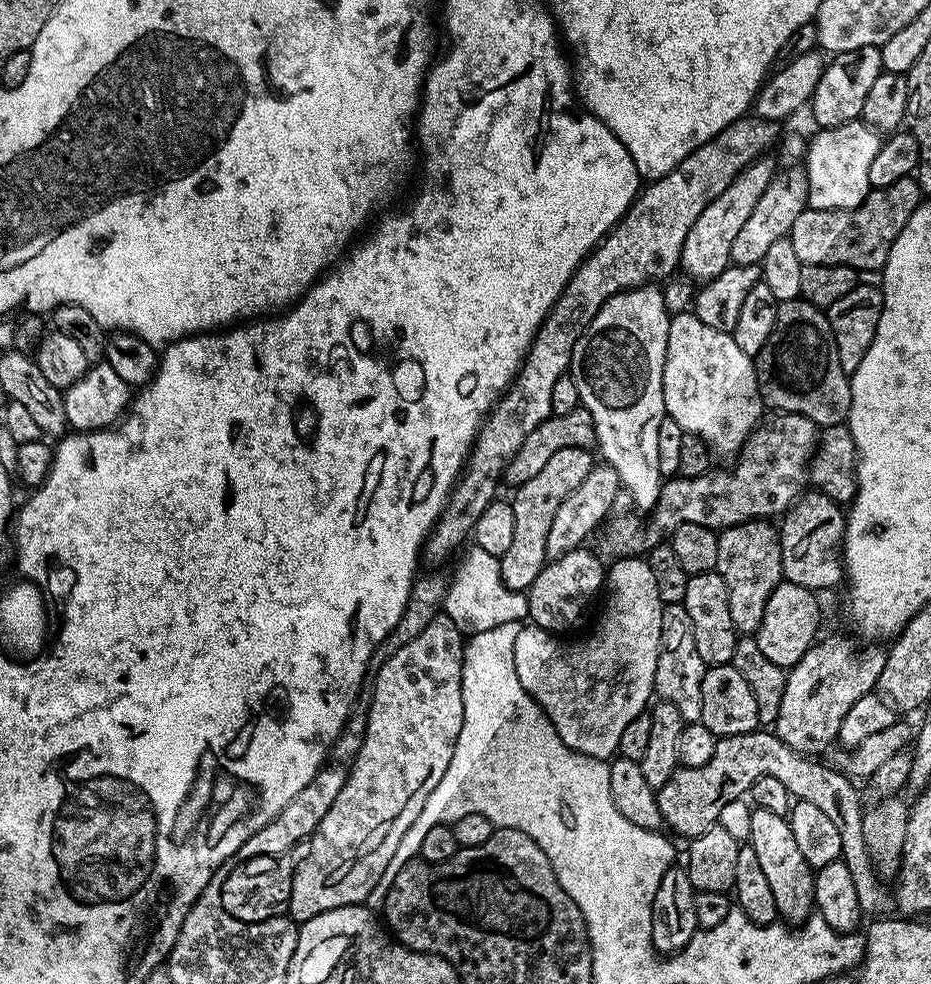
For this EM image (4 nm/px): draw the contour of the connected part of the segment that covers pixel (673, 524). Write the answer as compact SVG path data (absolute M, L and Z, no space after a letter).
M776 412L769 420L768 417L761 419L740 451L735 453L731 461L732 472L712 470L703 476L677 475L665 479L650 513L652 521L645 528L640 525L639 515L613 519L612 548L616 551L615 555L623 558L643 553L649 547L648 540L659 541L686 522L723 530L743 520L783 517L809 483L808 463L812 460L817 439L817 424L805 416Z

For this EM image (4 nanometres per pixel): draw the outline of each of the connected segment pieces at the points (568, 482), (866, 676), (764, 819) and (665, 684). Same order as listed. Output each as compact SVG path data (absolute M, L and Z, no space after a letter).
M571 448L558 450L550 462L530 478L530 482L519 485L515 489L516 497L511 497L510 503L514 510L514 539L506 549L506 554L498 557L502 582L510 590L527 593L528 588L538 578L544 568L546 559L546 534L550 534L550 522L554 522L554 514L558 514L558 506L562 506L570 490L578 490L582 478L590 474L594 467L593 453L587 448Z
M844 636L817 639L802 654L797 664L787 669L786 690L774 725L776 736L801 754L820 754L823 748L837 743L842 730L842 718L858 702L858 698L873 695L879 685L882 666L886 666L883 647L872 646L869 652L856 652Z
M753 807L747 843L754 850L762 870L766 873L770 891L774 893L774 906L776 907L777 917L792 926L803 925L804 921L813 915L814 912L814 905L812 903L814 898L814 869L808 865L806 858L802 858L802 850L798 850L798 842L794 838L794 830L790 830L787 819L778 814L773 814L771 810Z
M666 604L662 610L662 638L654 674L655 695L678 706L678 714L685 722L699 721L705 671L706 665L702 658L698 658L698 646L694 643L694 625L690 623L690 614L686 614L683 604Z

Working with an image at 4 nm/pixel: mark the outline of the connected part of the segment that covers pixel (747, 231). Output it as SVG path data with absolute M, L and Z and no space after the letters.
M781 167L773 176L770 186L766 186L766 194L758 198L754 211L750 218L746 218L742 230L734 237L734 246L730 246L730 258L732 263L750 266L759 264L762 258L766 258L766 249L778 238L789 235L794 226L794 218L802 214L808 207L808 174L803 167Z

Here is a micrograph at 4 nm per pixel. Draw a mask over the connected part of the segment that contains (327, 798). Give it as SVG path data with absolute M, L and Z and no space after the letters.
M325 766L316 777L278 814L276 820L270 821L262 830L258 830L236 851L235 859L243 862L255 856L271 856L273 854L288 854L293 851L296 843L307 841L312 831L326 818L330 806L334 806L334 798L338 798L342 786L348 780L347 771L340 766Z

